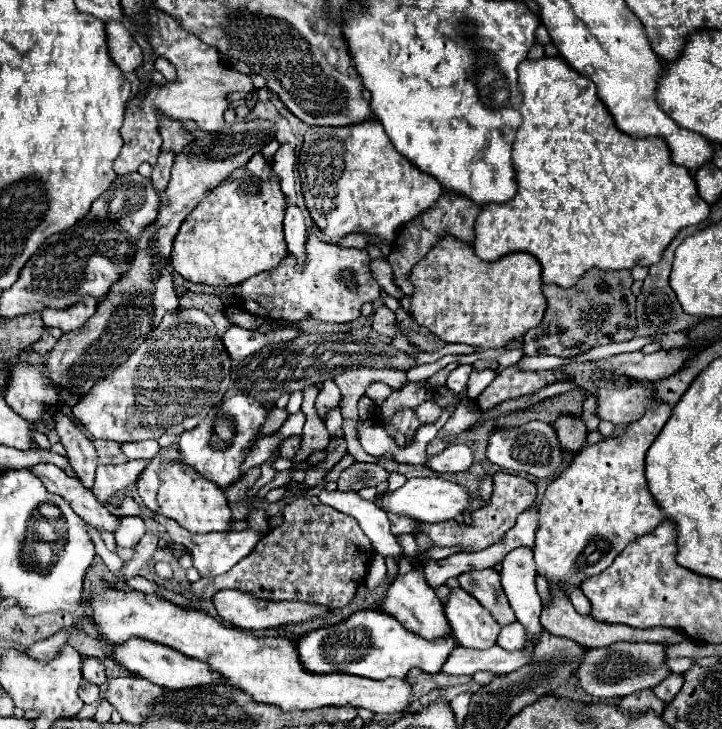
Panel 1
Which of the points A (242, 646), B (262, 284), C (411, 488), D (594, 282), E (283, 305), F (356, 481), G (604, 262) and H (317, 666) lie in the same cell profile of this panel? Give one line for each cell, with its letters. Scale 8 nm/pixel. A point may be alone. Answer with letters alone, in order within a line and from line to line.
A
B E
C
D
F
G
H

